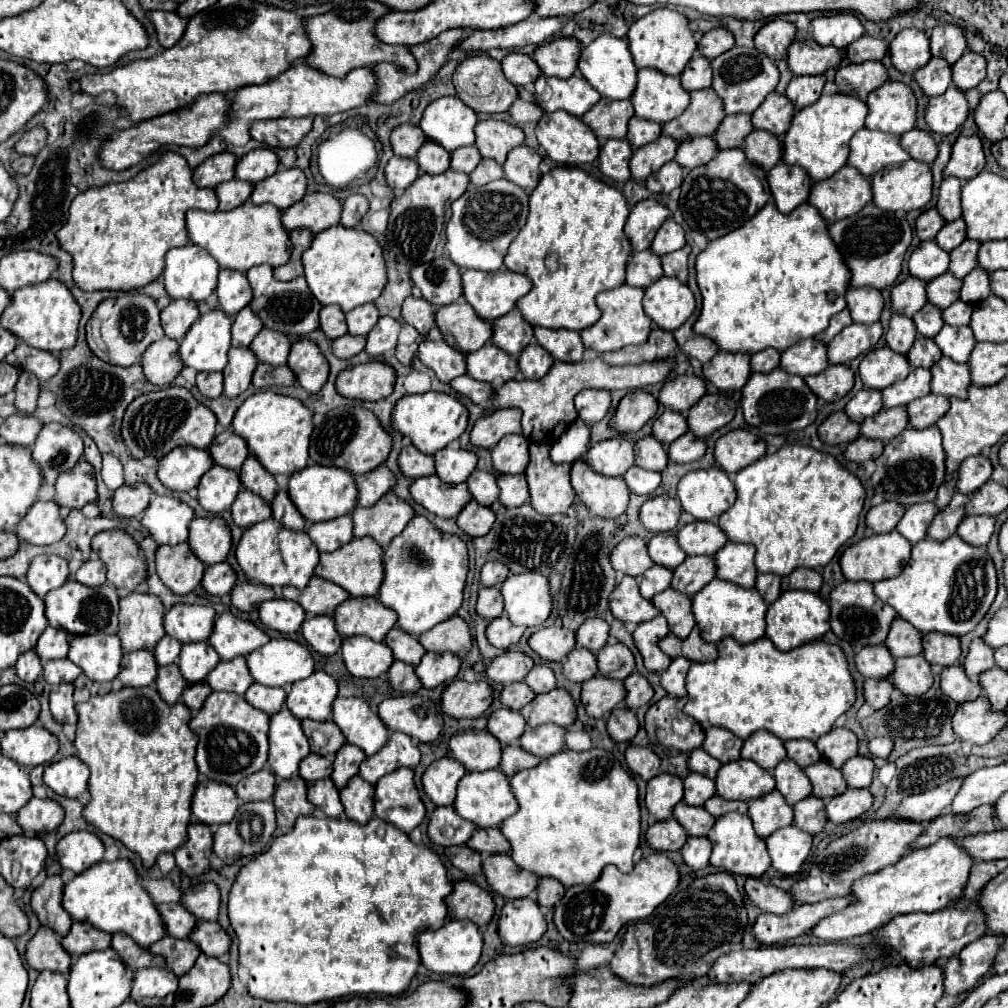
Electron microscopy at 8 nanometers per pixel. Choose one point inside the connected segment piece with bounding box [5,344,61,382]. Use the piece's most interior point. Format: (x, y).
(44, 365)

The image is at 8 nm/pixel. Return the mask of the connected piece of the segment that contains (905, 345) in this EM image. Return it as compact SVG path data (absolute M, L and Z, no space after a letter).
M893 314L891 324L889 324L889 332L887 332L887 346L893 348L895 352L907 354L909 348L913 346L917 336L917 328L915 322L903 314Z

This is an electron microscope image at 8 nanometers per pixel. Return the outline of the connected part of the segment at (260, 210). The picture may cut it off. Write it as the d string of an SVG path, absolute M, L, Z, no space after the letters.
M245 202L229 212L203 212L189 210L187 212L187 230L193 244L203 246L209 254L213 254L221 268L237 268L247 272L253 266L231 266L231 264L269 264L281 266L291 256L291 240L289 232L281 222L281 210L273 204L251 204Z

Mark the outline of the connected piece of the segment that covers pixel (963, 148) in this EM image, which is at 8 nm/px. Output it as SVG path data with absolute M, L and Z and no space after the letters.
M961 134L953 146L951 160L943 172L943 176L957 176L959 180L969 180L967 174L949 174L949 172L975 172L975 176L985 168L985 152L983 142L977 134Z

